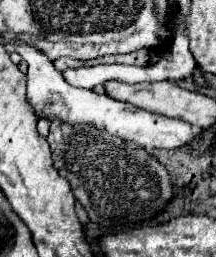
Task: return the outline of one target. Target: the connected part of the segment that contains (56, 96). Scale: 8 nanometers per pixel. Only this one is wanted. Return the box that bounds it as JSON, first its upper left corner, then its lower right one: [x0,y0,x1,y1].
[16,46,200,150]

